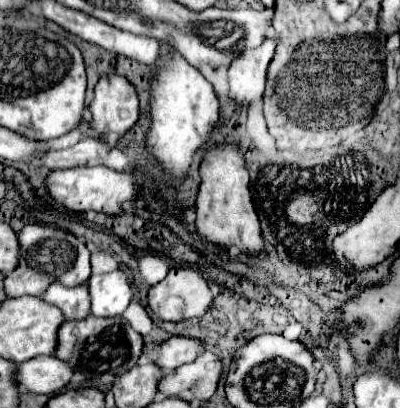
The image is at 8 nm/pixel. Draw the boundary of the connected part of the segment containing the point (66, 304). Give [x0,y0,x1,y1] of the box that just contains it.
[43,282,91,320]

